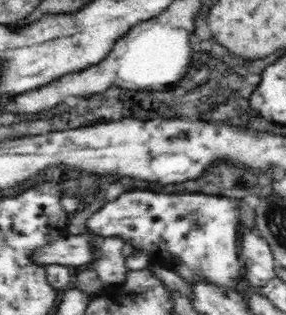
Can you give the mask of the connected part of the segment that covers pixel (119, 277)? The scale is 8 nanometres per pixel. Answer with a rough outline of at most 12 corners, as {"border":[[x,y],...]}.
{"border":[[118,237],[97,239],[100,256],[91,267],[107,287],[128,274]]}

